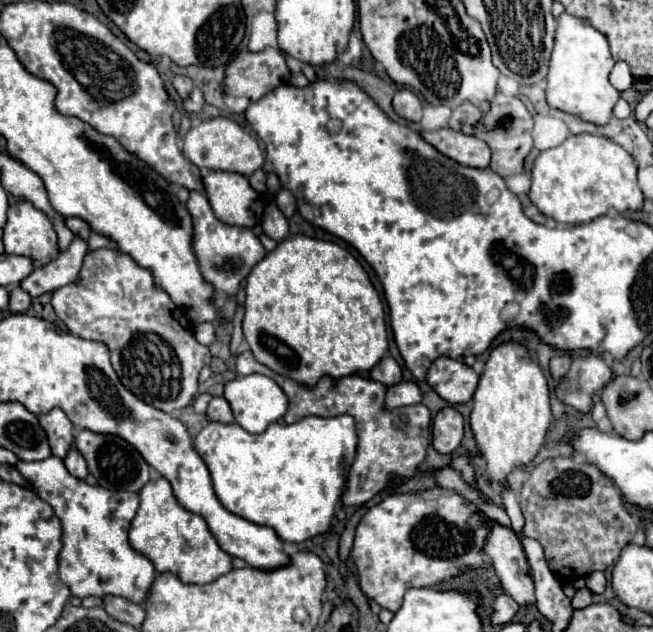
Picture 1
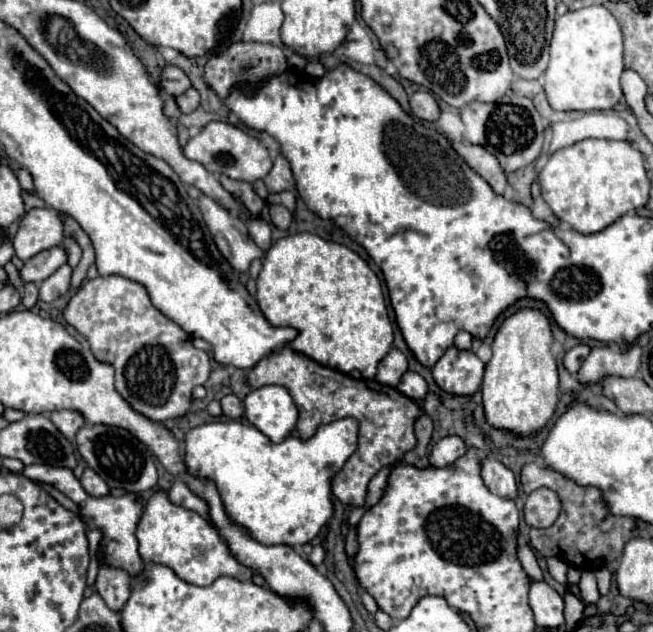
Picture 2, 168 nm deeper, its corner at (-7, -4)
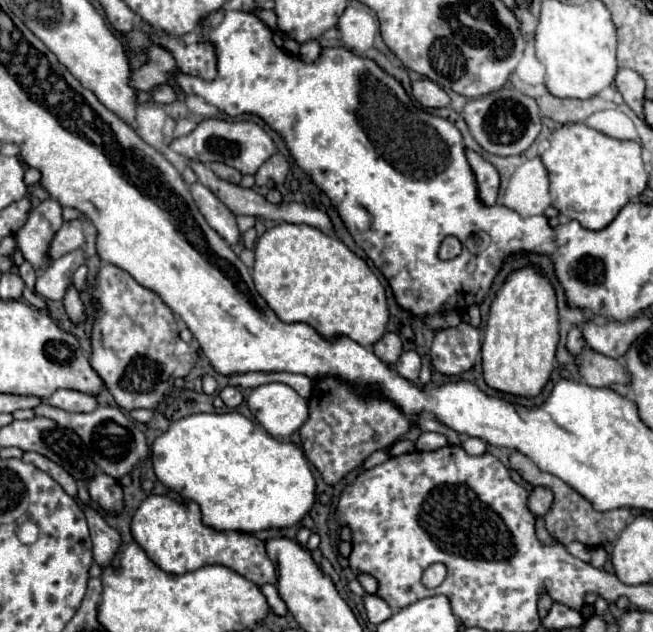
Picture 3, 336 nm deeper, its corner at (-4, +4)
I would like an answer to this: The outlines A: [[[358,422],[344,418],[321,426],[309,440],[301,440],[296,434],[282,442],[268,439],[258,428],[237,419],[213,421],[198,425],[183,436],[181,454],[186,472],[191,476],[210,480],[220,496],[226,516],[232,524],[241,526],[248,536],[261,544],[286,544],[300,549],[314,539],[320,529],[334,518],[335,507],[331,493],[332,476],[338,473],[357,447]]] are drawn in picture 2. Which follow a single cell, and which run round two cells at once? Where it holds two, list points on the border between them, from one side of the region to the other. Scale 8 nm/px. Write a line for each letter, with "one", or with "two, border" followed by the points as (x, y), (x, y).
A: one

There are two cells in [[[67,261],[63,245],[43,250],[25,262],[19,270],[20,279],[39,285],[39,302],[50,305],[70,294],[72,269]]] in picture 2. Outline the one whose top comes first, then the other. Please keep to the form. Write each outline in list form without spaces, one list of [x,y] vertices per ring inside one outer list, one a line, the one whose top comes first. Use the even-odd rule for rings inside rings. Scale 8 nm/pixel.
[[[63,245],[43,250],[25,262],[24,267],[19,270],[20,279],[24,283],[32,282],[39,285],[67,261],[68,256]]]
[[[64,263],[52,276],[46,278],[39,284],[39,302],[47,302],[46,305],[50,305],[61,299],[61,297],[68,296],[70,294],[72,269],[68,263]]]

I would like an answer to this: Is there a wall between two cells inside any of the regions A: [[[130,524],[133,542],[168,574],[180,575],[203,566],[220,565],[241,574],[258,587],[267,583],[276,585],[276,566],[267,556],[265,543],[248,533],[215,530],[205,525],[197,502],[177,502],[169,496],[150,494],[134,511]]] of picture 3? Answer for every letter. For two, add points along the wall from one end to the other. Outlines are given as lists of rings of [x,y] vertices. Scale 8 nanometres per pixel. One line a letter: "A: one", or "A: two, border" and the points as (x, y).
A: one

